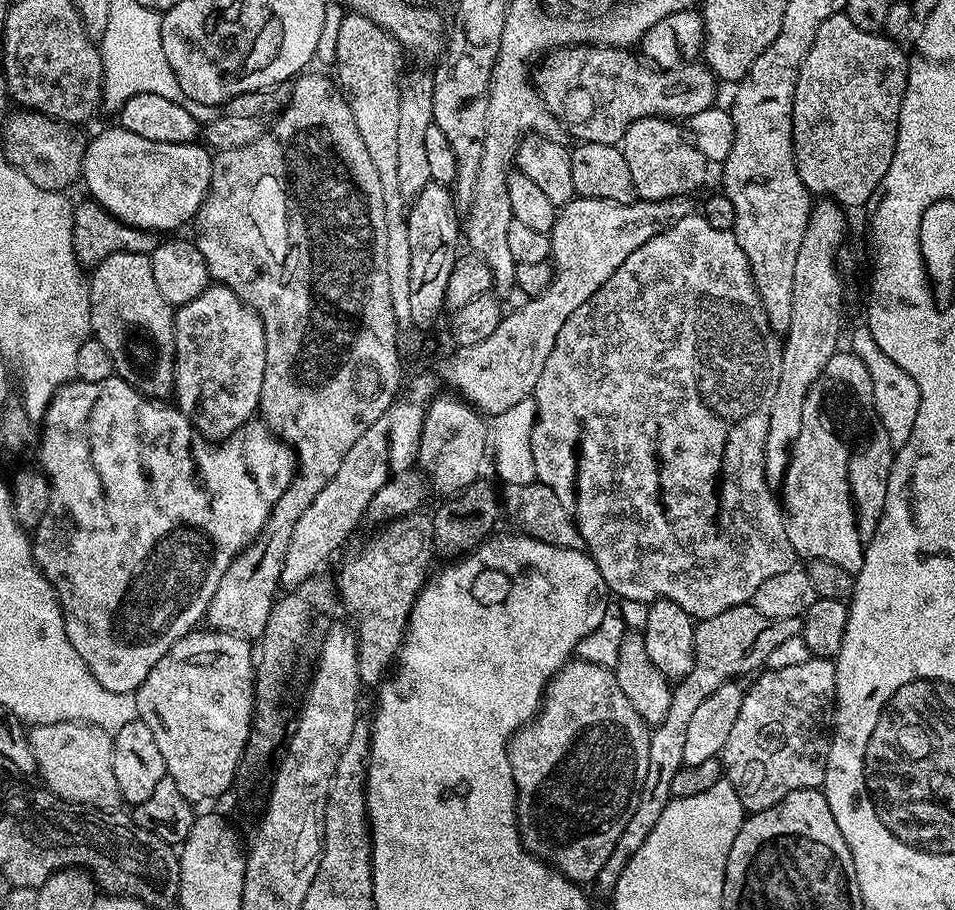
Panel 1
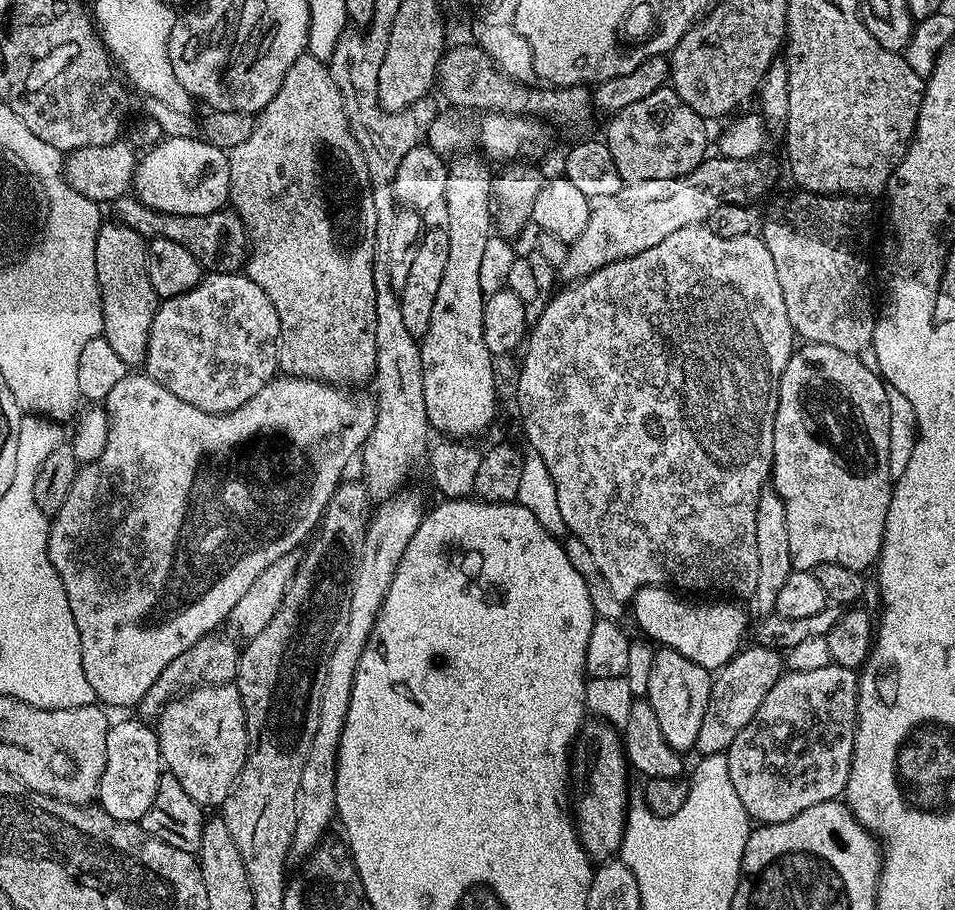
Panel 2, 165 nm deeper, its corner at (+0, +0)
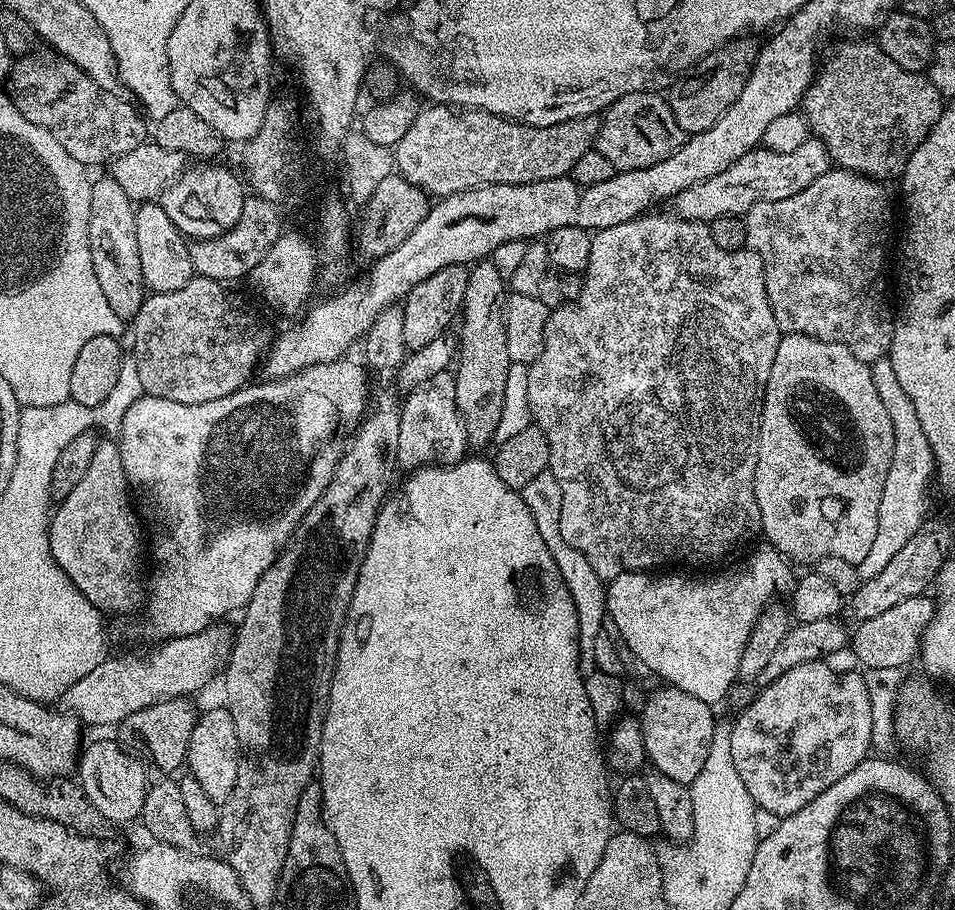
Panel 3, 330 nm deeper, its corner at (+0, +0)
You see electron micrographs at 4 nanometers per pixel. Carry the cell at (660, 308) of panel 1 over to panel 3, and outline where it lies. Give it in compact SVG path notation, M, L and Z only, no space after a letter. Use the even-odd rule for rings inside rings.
M645 214L631 220L622 222L622 226L610 226L599 229L592 237L590 246L590 262L588 269L582 273L583 284L581 293L576 300L569 300L551 309L546 322L546 338L542 346L542 354L528 365L528 385L526 394L530 394L530 414L535 424L546 434L546 442L550 442L549 469L558 478L558 486L562 486L562 522L560 533L574 550L578 550L590 562L594 574L602 581L613 580L627 572L647 572L655 569L655 564L700 564L704 556L716 560L719 556L728 556L739 544L744 544L752 535L760 532L760 515L758 514L758 502L754 498L754 466L758 462L758 434L760 433L760 415L764 405L764 387L770 378L770 366L774 366L774 354L778 354L778 342L781 338L781 330L774 318L774 310L770 310L770 302L766 298L766 282L764 281L764 267L762 258L747 247L739 248L737 252L722 250L722 246L714 246L714 238L710 238L708 224L699 220L683 220L681 216L669 214L669 216L656 216L657 214Z

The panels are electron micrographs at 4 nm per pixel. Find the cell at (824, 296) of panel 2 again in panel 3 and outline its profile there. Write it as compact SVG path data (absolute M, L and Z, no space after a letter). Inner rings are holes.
M833 167L822 178L810 182L806 190L798 194L790 194L790 198L777 200L759 200L743 217L746 226L747 247L762 258L764 281L766 282L766 298L770 302L770 310L774 310L774 318L778 322L781 333L802 334L815 340L825 340L846 346L854 358L869 366L875 360L883 360L892 351L892 330L894 327L894 312L888 305L888 280L884 277L884 259L888 256L888 227L892 224L892 196L888 193L889 185L879 180L872 180L857 172L848 172L844 168Z

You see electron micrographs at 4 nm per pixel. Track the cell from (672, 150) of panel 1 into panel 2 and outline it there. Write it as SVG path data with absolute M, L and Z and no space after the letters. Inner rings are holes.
M670 86L654 90L646 98L626 106L621 112L615 113L608 124L606 143L610 155L614 158L614 166L618 166L618 174L625 184L634 184L638 180L673 180L679 176L690 174L709 155L708 128L703 116L694 114L690 106L678 98L678 94Z

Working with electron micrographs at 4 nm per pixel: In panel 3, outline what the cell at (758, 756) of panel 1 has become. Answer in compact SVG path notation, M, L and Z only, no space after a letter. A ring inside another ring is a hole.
M820 660L794 666L794 670L786 670L786 674L767 681L763 687L739 709L740 717L732 720L730 754L757 809L783 818L814 802L822 790L830 790L838 778L846 778L854 766L869 759L873 751L870 696L859 671L834 674Z

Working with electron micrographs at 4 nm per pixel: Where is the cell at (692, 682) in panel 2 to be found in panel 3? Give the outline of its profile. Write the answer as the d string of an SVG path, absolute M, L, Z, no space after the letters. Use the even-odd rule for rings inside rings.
M660 686L638 713L647 763L655 771L666 774L666 778L691 786L706 763L710 742L714 742L718 716L712 712L715 712L713 705L702 702L702 698L694 698L671 686Z

